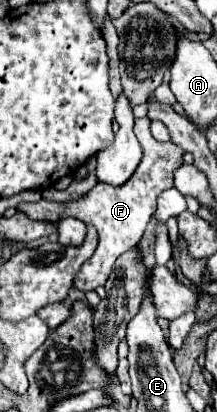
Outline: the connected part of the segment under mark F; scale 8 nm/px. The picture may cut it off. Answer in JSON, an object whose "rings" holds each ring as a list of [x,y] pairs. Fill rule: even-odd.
{"rings":[[[149,118],[135,120],[135,134],[143,149],[143,160],[137,166],[137,170],[133,172],[133,176],[129,178],[129,182],[125,182],[123,186],[115,188],[115,186],[99,182],[93,190],[89,190],[87,194],[83,194],[81,198],[77,198],[73,202],[63,204],[63,202],[53,202],[53,200],[41,198],[39,202],[21,202],[17,206],[19,212],[23,212],[27,218],[33,218],[33,220],[57,222],[61,216],[73,216],[73,218],[79,218],[97,228],[99,246],[97,246],[95,254],[81,266],[79,274],[75,276],[75,288],[79,288],[81,292],[91,292],[99,286],[105,286],[115,260],[125,250],[131,250],[139,244],[149,218],[157,210],[159,194],[165,192],[167,188],[173,188],[173,170],[183,164],[183,160],[181,160],[183,150],[179,146],[175,146],[173,142],[167,142],[167,144],[157,142],[153,138],[149,126],[151,126]]]}

